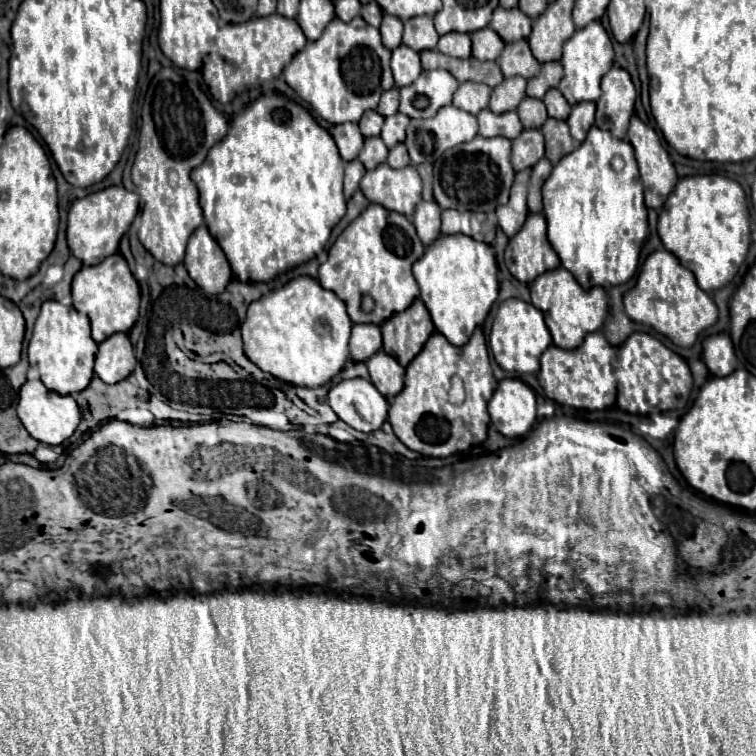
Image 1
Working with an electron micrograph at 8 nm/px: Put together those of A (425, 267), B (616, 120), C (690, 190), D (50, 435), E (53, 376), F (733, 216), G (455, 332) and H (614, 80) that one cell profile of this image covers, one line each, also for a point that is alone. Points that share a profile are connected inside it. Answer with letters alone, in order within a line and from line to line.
A G
B H
C F
D
E

